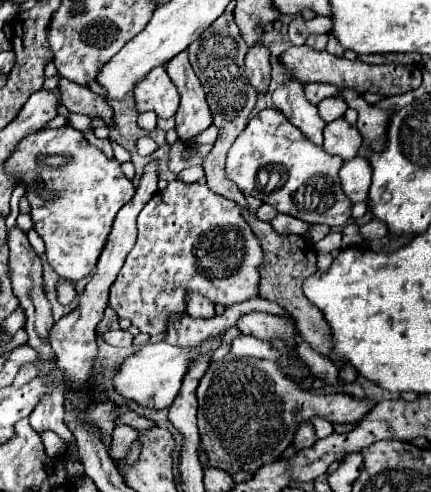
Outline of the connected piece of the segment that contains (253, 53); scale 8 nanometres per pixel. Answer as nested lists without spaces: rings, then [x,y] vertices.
[[[256,44],[246,54],[246,76],[250,78],[250,84],[262,92],[270,84],[270,50],[266,44]]]

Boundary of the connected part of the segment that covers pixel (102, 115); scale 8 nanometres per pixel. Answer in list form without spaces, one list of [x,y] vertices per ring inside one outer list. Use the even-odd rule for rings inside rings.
[[[60,78],[58,88],[62,90],[62,102],[70,112],[84,114],[88,118],[100,118],[108,126],[114,126],[114,122],[112,122],[114,112],[112,112],[110,104],[102,96],[98,96],[90,88],[78,86],[78,84],[74,84],[74,82],[66,80],[66,78]]]

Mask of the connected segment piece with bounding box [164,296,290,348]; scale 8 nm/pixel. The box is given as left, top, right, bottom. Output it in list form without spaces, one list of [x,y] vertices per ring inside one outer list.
[[[256,296],[256,298],[250,298],[246,302],[226,308],[226,312],[222,316],[216,314],[212,318],[192,318],[188,314],[172,314],[168,318],[164,340],[168,344],[180,346],[180,348],[198,348],[202,342],[206,342],[210,338],[218,338],[228,328],[232,328],[242,312],[252,312],[252,310],[260,310],[260,312],[274,314],[280,318],[290,318],[286,314],[286,310],[282,310],[278,304]]]

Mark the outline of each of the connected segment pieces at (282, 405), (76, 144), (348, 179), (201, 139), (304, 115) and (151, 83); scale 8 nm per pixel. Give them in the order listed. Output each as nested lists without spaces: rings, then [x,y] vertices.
[[[226,354],[222,360],[212,362],[198,386],[198,428],[208,466],[220,468],[228,474],[240,470],[252,472],[278,460],[292,444],[294,432],[300,424],[310,422],[314,416],[326,418],[332,424],[354,424],[374,404],[370,400],[356,400],[348,394],[314,394],[278,370],[272,360],[242,358]]]
[[[66,124],[62,128],[42,128],[22,138],[16,146],[16,152],[8,158],[6,170],[12,174],[22,174],[22,182],[28,186],[26,196],[32,204],[30,214],[34,220],[34,230],[46,244],[48,264],[54,268],[58,276],[66,280],[86,278],[98,262],[98,256],[106,244],[118,210],[136,192],[134,184],[124,176],[120,164],[114,158],[106,158],[102,150],[98,150],[96,146],[88,144],[82,138],[82,132],[72,128],[72,124]]]
[[[356,156],[350,162],[344,162],[340,170],[342,178],[342,190],[344,194],[354,202],[366,202],[368,200],[368,188],[370,188],[370,162]]]
[[[210,126],[202,134],[198,134],[198,138],[194,138],[194,144],[196,146],[200,146],[200,144],[210,144],[212,146],[216,142],[216,138],[218,138],[218,128]]]
[[[286,80],[284,86],[280,86],[274,94],[272,94],[274,106],[282,110],[282,114],[290,120],[290,124],[294,124],[310,142],[314,142],[316,146],[322,146],[324,138],[322,132],[326,128],[326,122],[320,118],[318,108],[314,108],[306,96],[304,96],[304,88],[298,86],[298,82],[290,82]]]
[[[158,66],[158,68],[150,70],[150,72],[146,74],[146,78],[140,80],[140,82],[134,86],[134,100],[136,100],[136,110],[138,110],[138,112],[148,112],[148,110],[152,110],[152,112],[158,114],[158,118],[170,118],[170,116],[174,116],[176,110],[178,110],[178,102],[180,102],[178,90],[174,90],[174,86],[172,86],[172,82],[170,82],[170,76],[166,74],[164,66]]]

